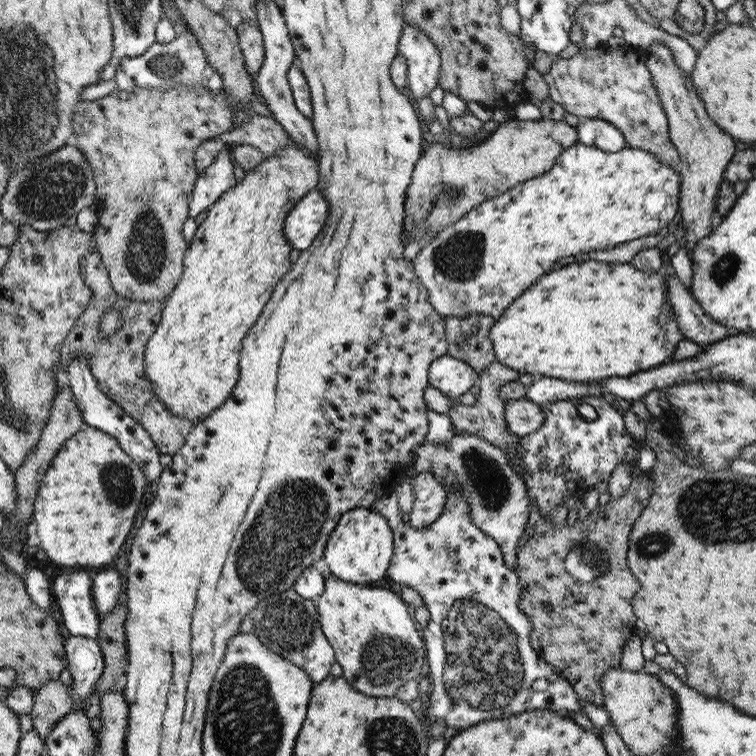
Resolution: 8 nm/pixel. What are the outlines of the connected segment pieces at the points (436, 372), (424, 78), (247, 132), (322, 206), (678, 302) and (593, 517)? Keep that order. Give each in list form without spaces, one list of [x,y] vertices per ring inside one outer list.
[[[448,354],[438,357],[430,365],[428,384],[434,385],[453,400],[468,392],[480,374],[466,361]]]
[[[404,22],[399,38],[397,53],[406,59],[408,89],[414,104],[420,98],[430,96],[430,92],[439,86],[438,78],[441,68],[441,56],[434,42],[416,28],[414,24]]]
[[[258,113],[217,136],[229,146],[235,143],[255,146],[264,156],[273,156],[291,140],[277,120]]]
[[[318,190],[309,191],[289,212],[285,221],[288,243],[298,250],[312,246],[314,238],[322,233],[327,222],[328,203]]]
[[[668,257],[665,258],[660,270],[666,275],[667,286],[669,286],[668,301],[676,313],[676,321],[684,338],[706,345],[724,340],[724,336],[728,338],[738,333],[738,330],[726,327],[706,314],[702,305],[682,285]]]
[[[646,472],[640,473],[633,477],[628,491],[622,495],[622,497],[611,498],[604,507],[596,507],[593,513],[590,513],[584,521],[577,520],[572,526],[554,526],[554,523],[544,522],[544,520],[538,519],[536,530],[533,535],[528,539],[526,545],[517,554],[517,561],[514,563],[512,568],[519,579],[522,582],[522,593],[520,593],[520,599],[518,599],[518,606],[520,610],[526,614],[527,618],[532,622],[532,630],[529,637],[530,645],[532,649],[538,654],[539,658],[546,662],[550,667],[555,669],[555,672],[566,678],[570,684],[572,684],[575,694],[579,697],[579,700],[586,704],[591,703],[598,707],[603,707],[604,692],[602,691],[602,685],[600,685],[600,678],[605,675],[607,671],[611,669],[619,668],[621,665],[621,659],[625,645],[634,637],[636,634],[636,616],[632,612],[632,606],[630,606],[630,598],[636,594],[636,590],[640,588],[640,582],[630,574],[628,570],[628,565],[622,566],[622,564],[609,564],[609,558],[626,558],[628,554],[628,540],[630,538],[630,531],[632,531],[632,525],[640,518],[640,513],[642,509],[646,508],[649,504],[650,496],[654,493],[653,478],[650,475],[646,475]]]

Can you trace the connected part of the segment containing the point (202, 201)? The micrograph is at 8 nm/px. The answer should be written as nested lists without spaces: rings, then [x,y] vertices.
[[[231,149],[221,151],[213,164],[199,173],[192,195],[189,197],[189,218],[196,219],[199,214],[206,212],[224,192],[235,186],[233,165],[235,164]]]

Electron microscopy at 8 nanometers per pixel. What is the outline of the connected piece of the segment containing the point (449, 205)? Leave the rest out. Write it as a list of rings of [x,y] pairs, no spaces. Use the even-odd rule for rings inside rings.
[[[542,117],[540,120],[512,119],[500,124],[483,141],[473,141],[467,148],[454,148],[435,138],[424,145],[423,156],[416,164],[405,200],[407,231],[410,244],[404,260],[413,261],[421,248],[470,209],[488,198],[507,192],[512,186],[544,175],[554,167],[566,149],[578,143],[577,130],[564,120]],[[424,219],[424,226],[419,222]]]

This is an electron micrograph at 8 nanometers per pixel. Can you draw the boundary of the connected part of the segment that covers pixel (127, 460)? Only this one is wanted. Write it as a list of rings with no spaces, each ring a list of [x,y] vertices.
[[[85,427],[70,437],[54,456],[34,504],[34,524],[40,548],[62,566],[108,566],[126,542],[146,490],[146,472],[118,443],[117,437]]]

